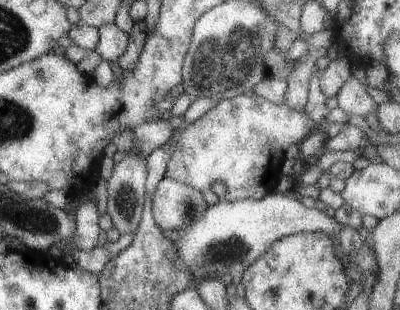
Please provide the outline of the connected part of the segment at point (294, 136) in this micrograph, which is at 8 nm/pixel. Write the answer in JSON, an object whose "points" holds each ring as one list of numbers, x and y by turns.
{"points":[[238,95,231,99,222,99,204,116,187,124,179,134,175,150,168,161,165,176,177,180,202,193,209,205,215,205,222,199,237,201,242,199,261,199,270,192,279,180,279,170,291,144,300,144,317,125,306,115,304,109,290,108,286,102,275,104,265,97]]}

